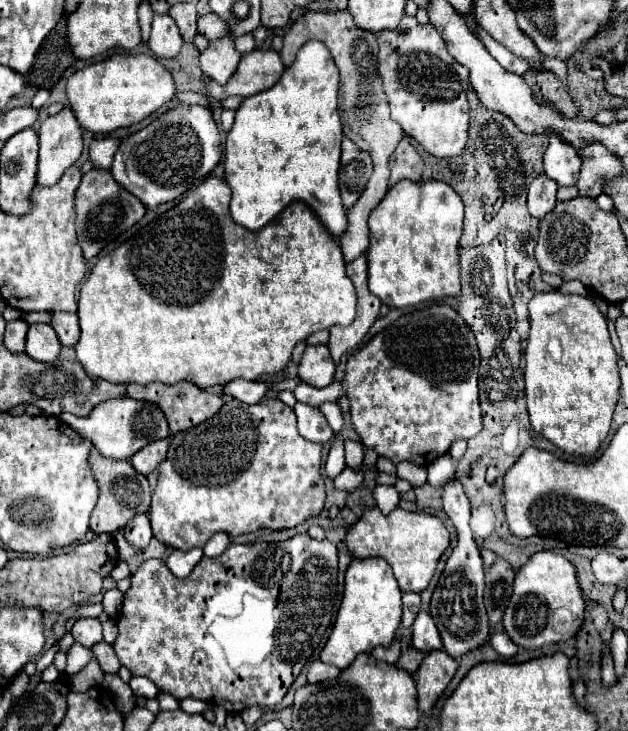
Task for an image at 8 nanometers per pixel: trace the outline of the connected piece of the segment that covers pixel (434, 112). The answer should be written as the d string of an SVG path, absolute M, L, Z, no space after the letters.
M404 16L396 30L380 32L378 46L378 74L388 94L392 120L432 156L458 156L468 140L468 70L448 54L432 24L418 24L410 16Z

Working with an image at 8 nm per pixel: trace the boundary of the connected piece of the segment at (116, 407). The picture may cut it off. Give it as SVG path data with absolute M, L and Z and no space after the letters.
M130 396L106 400L104 404L98 404L90 412L90 416L84 416L84 418L78 418L68 412L62 414L60 418L68 422L68 426L72 426L72 430L76 430L82 438L88 438L102 456L116 458L116 460L128 460L146 444L164 440L170 436L170 428L168 428L164 412L152 402L134 400Z

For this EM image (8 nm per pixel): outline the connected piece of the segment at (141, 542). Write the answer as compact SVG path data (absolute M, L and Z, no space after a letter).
M138 514L136 518L132 518L132 522L128 522L128 526L124 528L124 532L126 532L126 540L132 546L146 548L148 542L152 540L152 530L150 530L148 514Z

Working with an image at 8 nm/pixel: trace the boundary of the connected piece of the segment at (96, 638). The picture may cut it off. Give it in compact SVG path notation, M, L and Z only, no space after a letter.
M80 618L74 622L70 632L74 640L84 646L94 646L102 642L102 624L98 618Z

